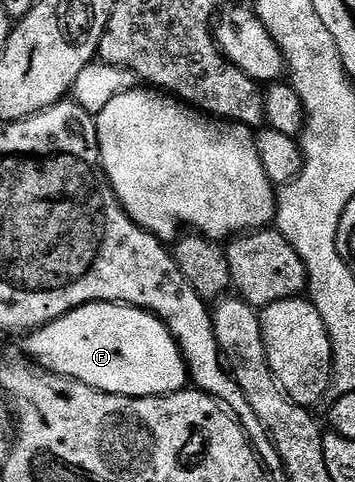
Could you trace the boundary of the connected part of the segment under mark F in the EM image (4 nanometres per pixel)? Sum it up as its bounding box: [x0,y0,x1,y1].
[26,303,189,399]

